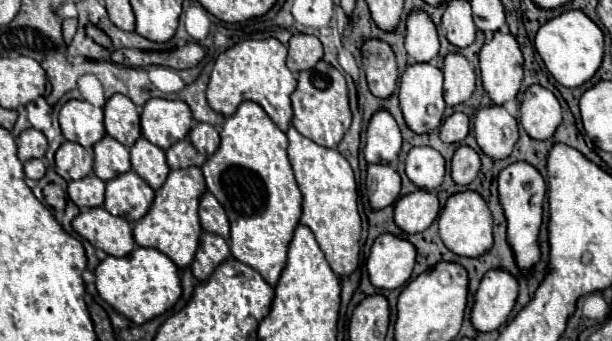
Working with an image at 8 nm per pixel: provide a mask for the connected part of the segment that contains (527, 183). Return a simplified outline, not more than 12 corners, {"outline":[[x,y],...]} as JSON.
{"outline":[[525,161],[499,173],[517,265],[539,259],[545,181]]}

